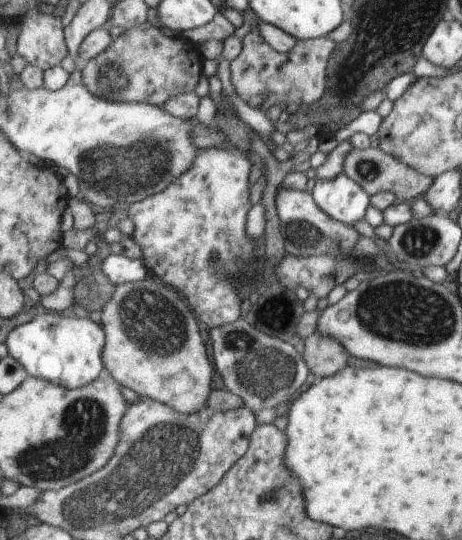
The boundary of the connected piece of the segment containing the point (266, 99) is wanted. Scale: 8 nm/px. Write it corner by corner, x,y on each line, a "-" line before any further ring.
256,27
243,37
243,49
229,62
231,81
239,98
266,113
277,101
292,104
310,104
320,100
326,82
326,64
336,48
336,41
330,37
320,37
296,41
288,53
275,51
258,32

